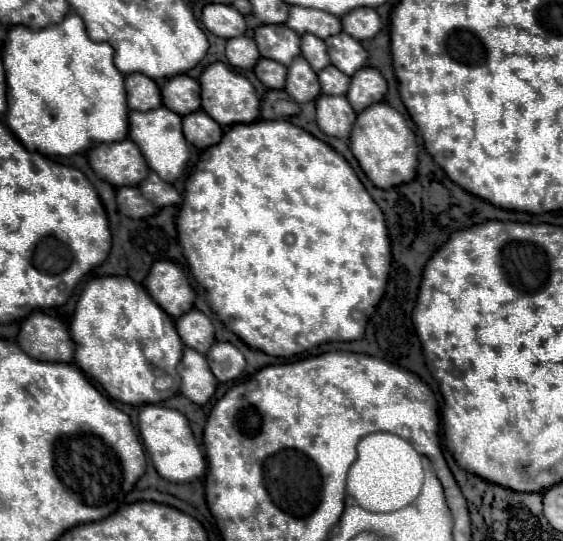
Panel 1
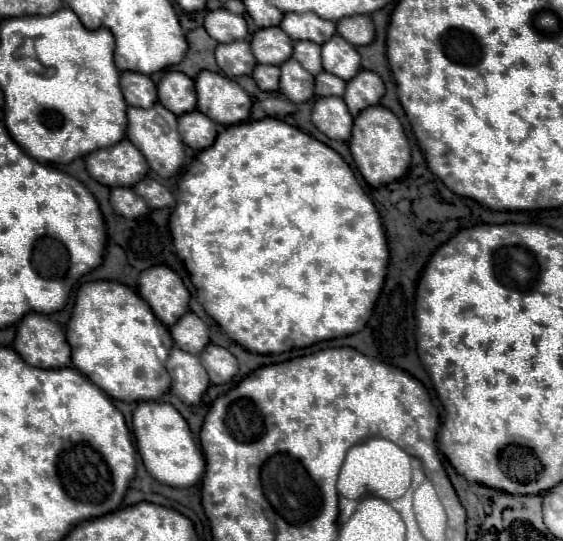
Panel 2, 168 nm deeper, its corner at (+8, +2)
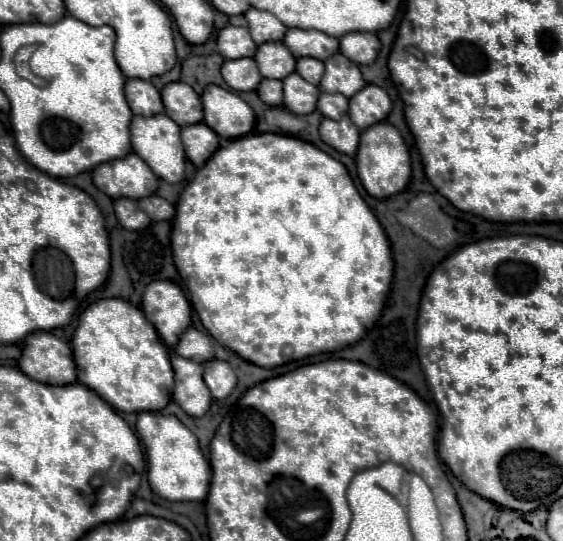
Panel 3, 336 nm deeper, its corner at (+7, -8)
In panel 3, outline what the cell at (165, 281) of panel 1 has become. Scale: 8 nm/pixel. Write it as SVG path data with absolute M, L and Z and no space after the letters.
M172 281L150 283L142 297L142 311L168 347L176 347L180 335L190 327L190 303Z

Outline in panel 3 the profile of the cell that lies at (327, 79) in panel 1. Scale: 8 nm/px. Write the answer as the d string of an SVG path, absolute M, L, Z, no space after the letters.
M320 93L318 111L328 119L340 119L348 111L348 99L340 93Z

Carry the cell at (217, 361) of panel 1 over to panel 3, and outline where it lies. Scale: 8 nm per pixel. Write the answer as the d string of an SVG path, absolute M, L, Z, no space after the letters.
M212 359L210 363L204 363L204 381L214 399L226 399L236 387L236 373L226 361Z

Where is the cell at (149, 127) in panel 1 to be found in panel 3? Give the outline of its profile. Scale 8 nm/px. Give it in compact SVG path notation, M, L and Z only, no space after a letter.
M164 113L152 115L152 117L134 117L130 125L130 139L132 139L132 149L146 159L150 169L164 181L168 183L180 183L184 179L184 165L186 165L186 155L184 147L180 141L180 127Z

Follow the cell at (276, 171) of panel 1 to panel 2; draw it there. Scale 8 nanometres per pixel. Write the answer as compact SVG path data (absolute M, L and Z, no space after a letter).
M271 117L261 119L261 121L247 121L247 123L231 125L231 127L225 127L217 135L217 141L209 149L203 149L193 159L191 167L181 177L174 195L177 203L175 211L171 213L169 227L177 257L181 260L177 259L177 263L172 268L179 273L190 294L201 303L207 315L213 317L217 325L235 343L239 343L247 351L261 353L261 355L285 353L295 347L301 349L301 347L309 347L319 341L353 335L365 327L384 285L389 264L389 248L381 217L373 201L361 189L351 167L341 159L337 151L309 137L301 129L287 125L285 121L279 121L279 119L271 119Z

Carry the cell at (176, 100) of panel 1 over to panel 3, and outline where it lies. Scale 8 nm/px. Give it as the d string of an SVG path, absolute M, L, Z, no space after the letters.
M168 83L162 89L162 101L164 113L170 115L170 119L174 119L180 127L202 121L202 101L188 83Z

